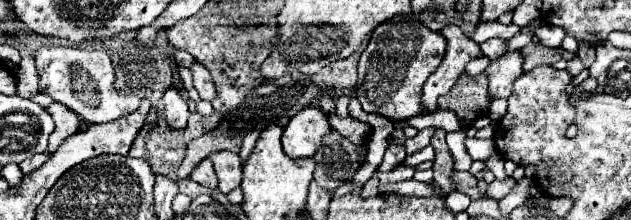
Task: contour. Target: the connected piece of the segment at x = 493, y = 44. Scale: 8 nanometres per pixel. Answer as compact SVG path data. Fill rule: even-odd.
M490 38L486 40L484 44L480 44L484 56L488 56L490 60L496 60L504 54L504 40L498 40L498 38Z

